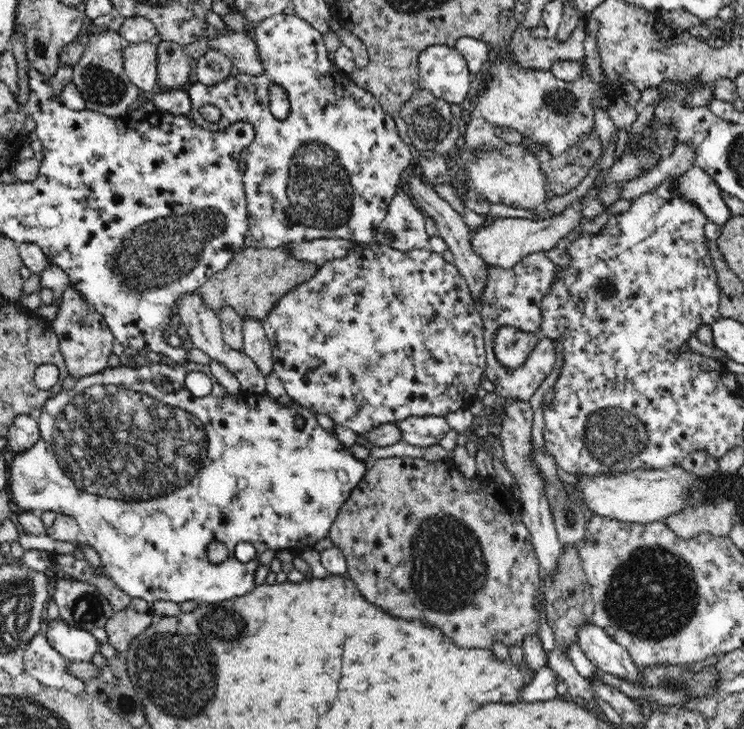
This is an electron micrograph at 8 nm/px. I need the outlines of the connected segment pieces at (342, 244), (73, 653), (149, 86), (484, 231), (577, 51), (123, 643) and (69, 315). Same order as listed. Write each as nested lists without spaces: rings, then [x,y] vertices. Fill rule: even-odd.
[[[314,239],[299,243],[292,242],[288,249],[296,260],[322,266],[325,262],[345,257],[357,244],[357,241],[344,239]]]
[[[62,618],[47,622],[45,637],[52,648],[70,662],[91,663],[92,656],[99,651],[100,643],[90,631],[68,626]]]
[[[146,42],[124,43],[124,69],[130,82],[143,91],[152,91],[159,84],[156,45]]]
[[[581,202],[574,203],[572,206],[547,220],[538,221],[524,220],[524,218],[498,218],[485,227],[474,230],[470,237],[473,250],[481,256],[486,264],[498,266],[500,268],[512,268],[522,258],[533,252],[542,252],[554,248],[558,240],[567,236],[580,223],[586,222],[582,216]]]
[[[521,22],[508,42],[511,56],[522,69],[551,70],[561,60],[581,63],[584,58],[584,30],[576,25],[571,35],[560,42],[558,39],[534,37],[532,31]]]
[[[131,605],[125,610],[116,611],[105,624],[108,643],[117,652],[125,654],[131,642],[142,634],[153,622],[155,617],[147,613],[138,613]]]
[[[68,286],[60,300],[58,300],[58,314],[51,321],[52,328],[56,331],[58,339],[60,339],[60,347],[64,361],[66,361],[66,369],[68,374],[76,380],[94,373],[102,372],[104,368],[108,368],[108,358],[113,353],[114,335],[103,321],[103,316],[96,312],[81,294],[71,286]]]

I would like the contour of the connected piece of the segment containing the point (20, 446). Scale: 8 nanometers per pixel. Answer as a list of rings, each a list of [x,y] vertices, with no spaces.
[[[18,415],[9,426],[6,452],[10,455],[28,450],[40,440],[40,435],[39,424],[32,416]]]

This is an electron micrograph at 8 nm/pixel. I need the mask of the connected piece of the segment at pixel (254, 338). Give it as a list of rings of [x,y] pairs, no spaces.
[[[244,317],[242,332],[244,354],[254,361],[265,377],[272,374],[274,372],[273,353],[263,328],[263,321]]]

